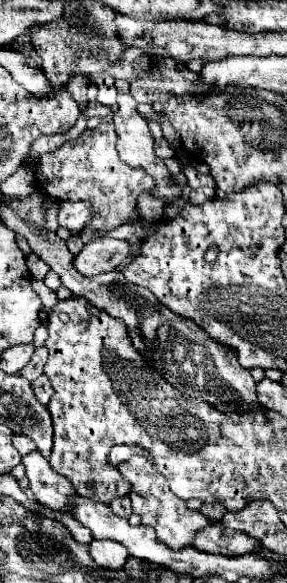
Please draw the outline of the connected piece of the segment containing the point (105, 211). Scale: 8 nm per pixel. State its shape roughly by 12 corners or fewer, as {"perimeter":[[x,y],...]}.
{"perimeter":[[111,127],[85,129],[39,157],[47,199],[83,201],[83,243],[141,219],[155,189],[119,161]]}

